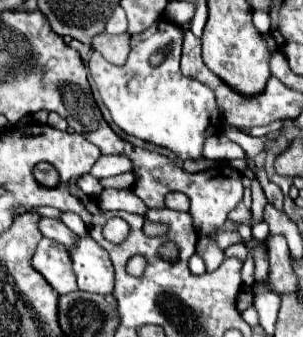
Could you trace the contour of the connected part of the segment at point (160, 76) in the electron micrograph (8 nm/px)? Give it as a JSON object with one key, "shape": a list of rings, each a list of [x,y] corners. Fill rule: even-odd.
{"shape":[[[159,17],[153,27],[131,37],[131,53],[125,65],[117,67],[103,59],[99,51],[93,51],[89,69],[115,125],[127,135],[165,147],[181,159],[201,159],[205,139],[215,135],[215,131],[219,133],[223,121],[221,113],[217,113],[213,91],[205,83],[185,77],[179,69],[181,43],[187,29],[189,23],[175,25],[173,21]],[[157,51],[165,51],[165,59],[161,65],[153,67],[149,59]],[[213,125],[217,125],[217,129],[213,129]]]}

